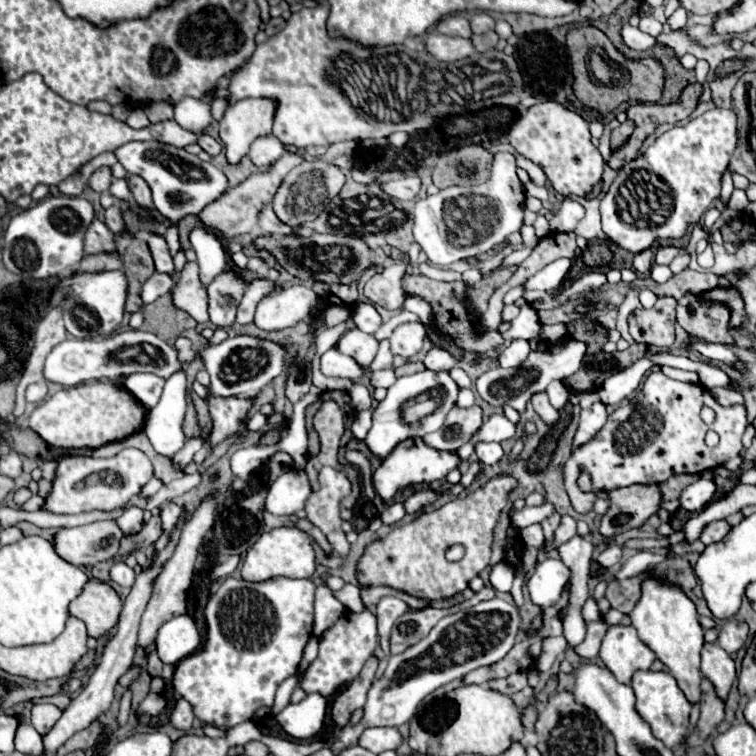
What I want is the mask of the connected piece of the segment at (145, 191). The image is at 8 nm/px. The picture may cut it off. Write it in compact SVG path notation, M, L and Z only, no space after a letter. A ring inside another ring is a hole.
M129 176L127 184L129 184L129 190L131 190L137 206L151 210L153 202L151 202L151 192L149 192L149 186L145 184L145 180L141 180L139 176Z

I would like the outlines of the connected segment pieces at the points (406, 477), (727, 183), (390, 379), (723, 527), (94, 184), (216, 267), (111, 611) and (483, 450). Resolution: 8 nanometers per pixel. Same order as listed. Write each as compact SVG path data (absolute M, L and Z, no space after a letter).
M411 438L401 442L373 472L373 486L375 492L387 502L395 496L399 488L407 488L413 484L429 484L435 480L445 480L445 476L459 466L459 458L453 452L437 452L435 448L429 448L421 438Z
M725 172L723 178L721 178L721 196L719 200L723 202L723 206L729 204L729 198L731 198L731 192L733 192L733 182L731 182L731 174Z
M379 370L379 372L371 374L371 384L375 388L389 388L395 380L397 380L397 376L393 370Z
M713 520L709 524L703 526L703 532L699 536L699 540L703 544L711 544L713 540L721 540L721 536L725 536L725 532L729 532L729 524L725 520Z
M103 166L103 168L99 168L99 170L95 170L95 172L91 174L91 178L89 178L89 186L91 186L95 192L105 192L105 190L109 188L111 180L113 180L113 176L111 176L111 168Z
M195 228L191 232L191 246L197 252L197 264L201 268L199 278L201 284L207 286L215 280L217 274L221 274L229 262L229 256L225 252L225 246L213 232L207 232L205 228Z
M89 580L83 592L69 604L69 614L85 622L89 636L99 638L117 624L121 606L121 598L109 584Z
M479 442L475 446L475 454L481 464L497 464L503 458L503 448L497 442Z

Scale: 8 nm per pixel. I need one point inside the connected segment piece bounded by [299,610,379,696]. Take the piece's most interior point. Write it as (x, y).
(344, 647)

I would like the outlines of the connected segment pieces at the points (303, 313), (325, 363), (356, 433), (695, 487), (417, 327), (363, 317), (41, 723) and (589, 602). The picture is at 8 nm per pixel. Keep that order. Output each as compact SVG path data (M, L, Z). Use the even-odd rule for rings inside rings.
M291 284L275 290L257 304L255 324L263 330L283 330L311 318L317 294L305 284Z
M331 348L321 356L321 372L325 376L357 380L363 376L365 370L367 368L361 368L355 360L349 360L349 356L343 356L341 352L337 352L337 348Z
M363 410L363 412L359 412L359 414L355 416L355 420L353 420L353 424L351 424L351 434L353 434L355 440L363 440L363 438L367 436L367 432L369 432L372 424L371 418L372 411L369 410Z
M699 478L681 492L679 502L681 502L681 508L695 512L695 510L701 510L713 498L713 494L715 494L715 482Z
M415 322L401 324L393 332L393 336L389 338L391 340L391 352L399 354L403 358L411 358L423 348L425 336L427 336L427 330L423 324L415 324Z
M357 302L357 304L353 306L351 316L353 316L355 326L357 326L359 330L367 332L367 334L375 334L375 330L381 326L381 316L379 316L379 312L375 310L375 306L369 304L369 302Z
M39 702L31 708L31 722L39 734L49 732L49 728L57 722L57 716L61 716L61 710L49 702Z
M589 596L589 598L585 600L585 604L583 604L583 608L581 608L581 614L583 614L585 624L601 620L601 614L599 614L599 608L597 608L597 602L593 600L593 596Z

